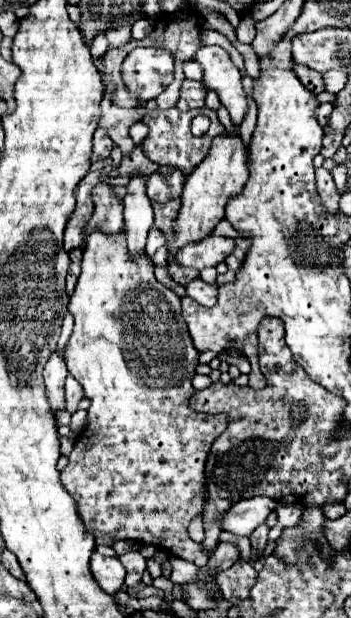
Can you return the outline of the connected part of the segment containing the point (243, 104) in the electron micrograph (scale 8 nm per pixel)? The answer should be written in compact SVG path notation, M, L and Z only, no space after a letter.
M203 46L197 52L195 62L205 68L203 84L209 90L215 90L221 104L229 110L231 122L239 126L249 110L249 102L241 84L241 74L231 62L229 54L219 46Z

